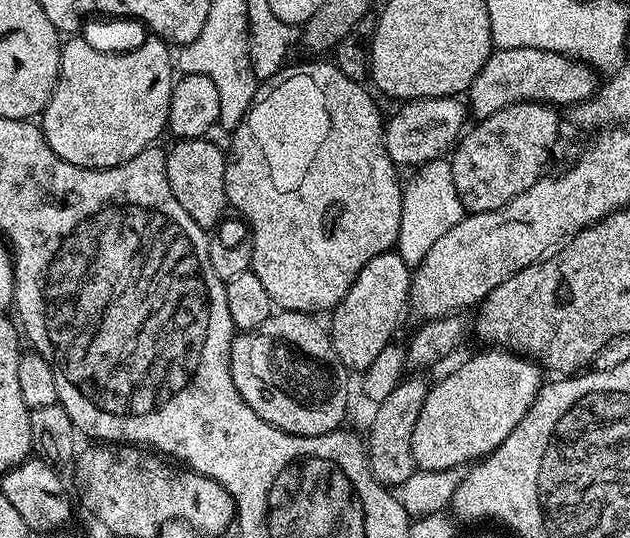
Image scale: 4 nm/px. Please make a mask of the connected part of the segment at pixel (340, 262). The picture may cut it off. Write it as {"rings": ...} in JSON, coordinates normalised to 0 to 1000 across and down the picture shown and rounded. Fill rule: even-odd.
{"rings":[[[492,115],[498,117],[479,117],[475,125],[456,123],[441,134],[440,151],[429,151],[410,162],[402,191],[363,253],[367,258],[359,299],[359,374],[370,390],[371,385],[378,390],[373,394],[389,407],[397,422],[403,442],[397,502],[406,507],[406,515],[413,515],[419,537],[425,537],[425,552],[433,559],[437,572],[449,578],[506,582],[505,578],[517,576],[522,580],[537,569],[546,545],[559,537],[559,522],[565,522],[571,500],[578,500],[578,493],[584,493],[590,478],[603,478],[603,470],[627,465],[635,433],[641,340],[637,331],[632,335],[633,312],[627,309],[616,279],[611,277],[610,214],[600,208],[598,188],[579,169],[575,154],[546,143],[546,136],[540,136],[540,128],[532,125],[529,115]]]}

